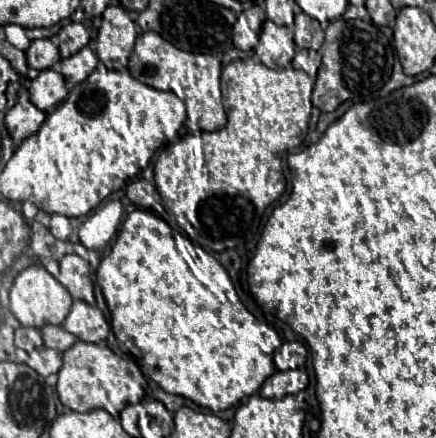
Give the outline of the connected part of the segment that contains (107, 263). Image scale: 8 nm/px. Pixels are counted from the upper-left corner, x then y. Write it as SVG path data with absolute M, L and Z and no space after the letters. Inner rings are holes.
M134 210L132 214L128 214L128 218L124 220L124 226L110 250L110 254L100 262L98 270L95 274L95 282L99 286L106 298L106 304L110 308L110 324L112 331L116 338L120 340L121 346L124 351L128 352L144 370L146 374L162 388L166 390L168 394L178 394L178 396L184 396L188 400L192 400L194 404L198 406L204 406L204 408L210 408L212 412L218 412L218 410L226 410L234 404L238 404L244 396L252 396L254 392L260 390L260 386L264 384L264 380L268 376L272 376L276 370L274 370L274 362L272 362L272 356L274 356L274 350L280 348L282 339L278 336L276 330L267 323L265 320L260 320L258 316L254 316L250 310L246 308L241 299L239 298L234 283L221 265L221 263L214 258L211 254L206 252L197 244L194 244L189 238L174 232L162 218L150 214L150 212L144 212L144 210Z

